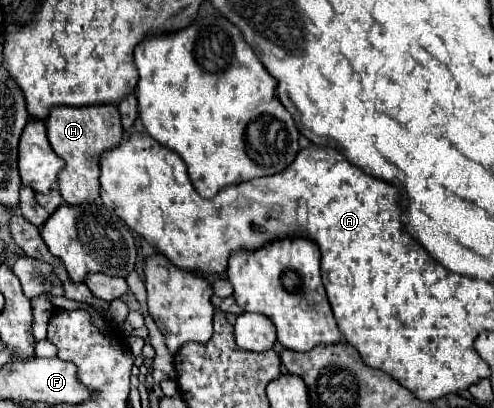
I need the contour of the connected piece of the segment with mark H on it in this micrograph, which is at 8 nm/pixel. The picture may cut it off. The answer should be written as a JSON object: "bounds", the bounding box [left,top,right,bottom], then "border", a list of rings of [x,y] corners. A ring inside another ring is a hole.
{"bounds":[45,105,123,207],"border":[[[115,105],[55,107],[55,109],[51,109],[45,125],[47,125],[47,137],[49,137],[49,143],[51,143],[53,151],[57,153],[57,157],[61,157],[65,161],[65,167],[59,171],[59,193],[61,193],[63,201],[71,207],[87,205],[91,201],[97,201],[99,199],[99,157],[107,149],[117,147],[121,143],[121,135],[123,135],[123,127],[121,127],[117,107]]]}

